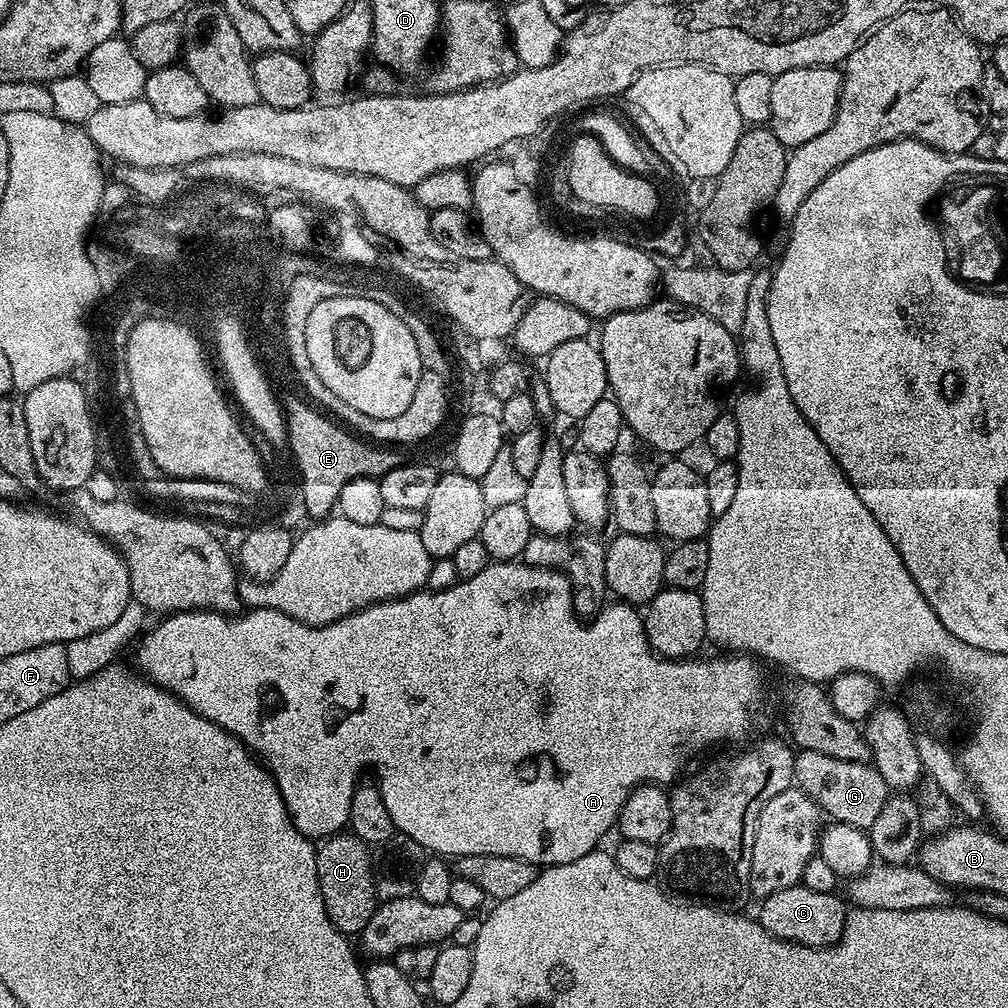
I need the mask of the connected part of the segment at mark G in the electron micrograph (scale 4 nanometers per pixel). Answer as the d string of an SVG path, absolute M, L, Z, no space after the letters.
M803 750L797 751L795 757L792 775L795 787L801 788L829 821L867 830L878 818L878 814L882 814L882 806L886 806L890 789L882 774L878 774L871 763L842 762L842 758L830 758L830 754Z

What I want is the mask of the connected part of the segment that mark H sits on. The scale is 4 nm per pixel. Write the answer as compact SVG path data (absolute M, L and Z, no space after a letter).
M348 830L337 832L335 836L325 836L316 844L318 886L322 890L326 914L338 931L349 938L364 931L378 903L376 879L372 876L373 859L369 845Z

